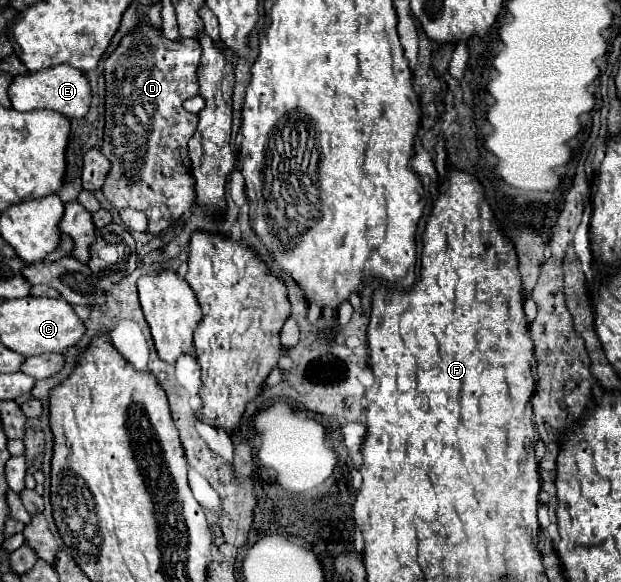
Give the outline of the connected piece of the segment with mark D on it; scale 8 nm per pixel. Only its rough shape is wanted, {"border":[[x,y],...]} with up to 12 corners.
{"border":[[149,17],[103,63],[117,209],[159,235],[195,201],[197,39]]}

